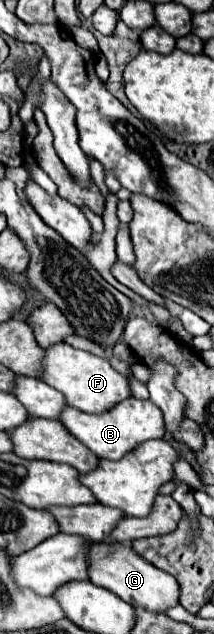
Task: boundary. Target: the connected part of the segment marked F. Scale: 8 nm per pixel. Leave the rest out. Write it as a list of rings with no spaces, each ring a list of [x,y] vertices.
[[[57,343],[55,347],[47,349],[43,381],[61,391],[71,407],[81,409],[85,413],[105,413],[117,403],[131,397],[129,379],[115,371],[107,359],[101,359],[89,351],[75,349],[67,343]]]

